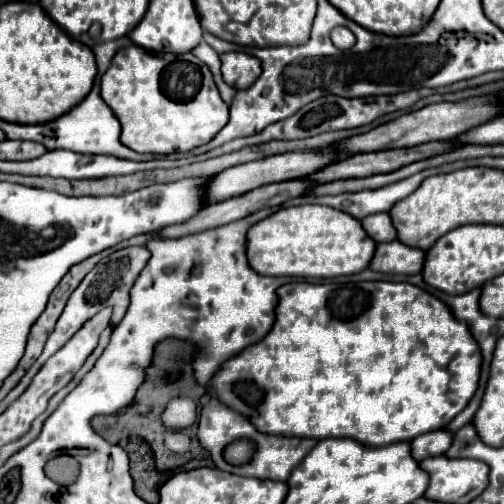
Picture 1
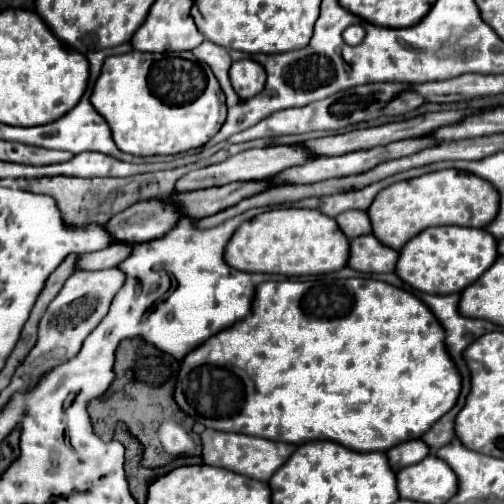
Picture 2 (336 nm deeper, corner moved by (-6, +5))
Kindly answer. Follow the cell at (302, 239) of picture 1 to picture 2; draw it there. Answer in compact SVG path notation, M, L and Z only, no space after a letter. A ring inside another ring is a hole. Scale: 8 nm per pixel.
M309 208L267 210L243 222L225 250L227 264L243 272L267 272L283 276L311 276L337 272L347 266L349 240L333 218Z

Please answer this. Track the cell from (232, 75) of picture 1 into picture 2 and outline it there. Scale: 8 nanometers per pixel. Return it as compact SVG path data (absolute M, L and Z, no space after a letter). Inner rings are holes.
M255 60L233 62L233 66L229 68L229 76L231 76L231 84L235 86L235 92L239 94L241 100L253 98L265 86L265 70Z

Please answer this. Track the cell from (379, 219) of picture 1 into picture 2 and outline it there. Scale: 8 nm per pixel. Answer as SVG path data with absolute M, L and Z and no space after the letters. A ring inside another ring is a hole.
M349 210L347 214L339 214L335 220L339 228L343 230L343 234L347 234L347 238L357 238L357 236L373 232L369 214L363 210Z

